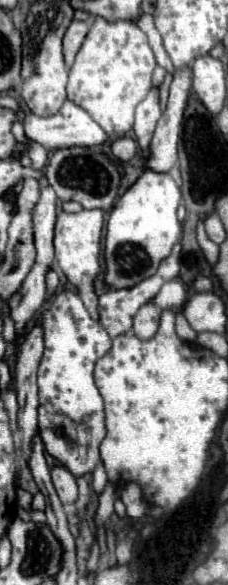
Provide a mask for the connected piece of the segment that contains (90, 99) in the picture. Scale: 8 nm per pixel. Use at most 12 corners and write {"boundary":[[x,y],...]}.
{"boundary":[[94,16],[68,100],[112,138],[132,130],[156,68],[132,20]]}

